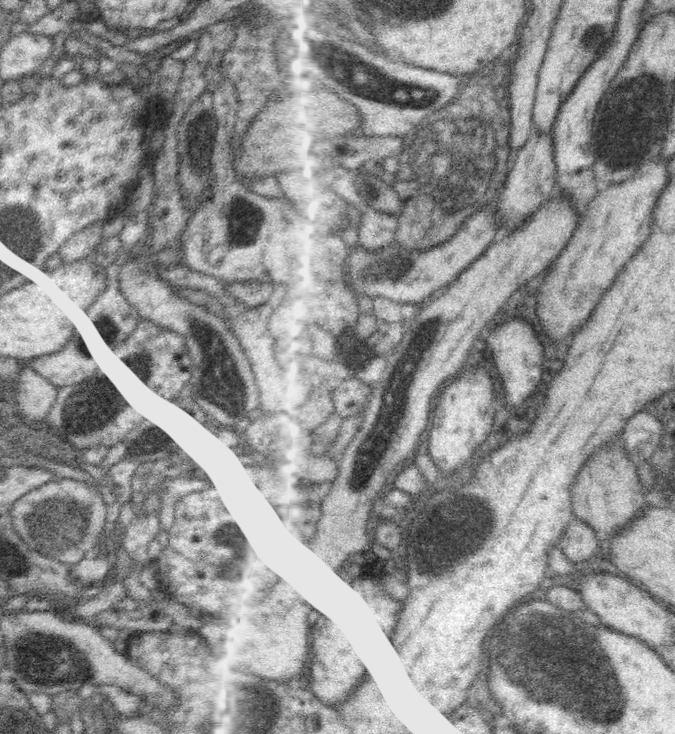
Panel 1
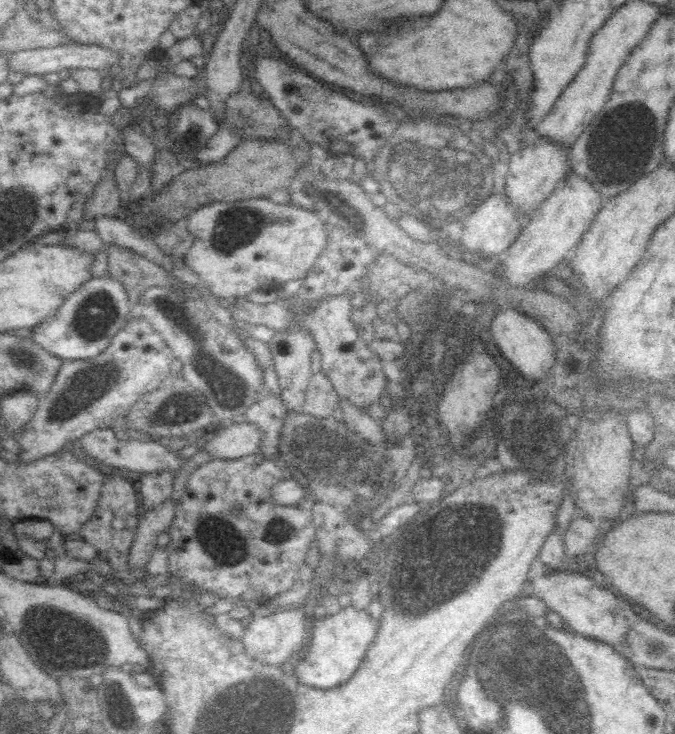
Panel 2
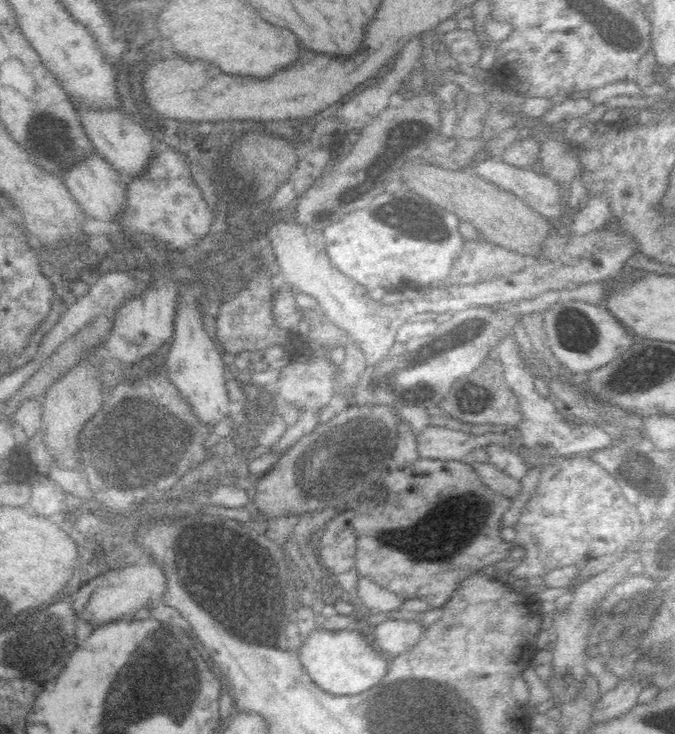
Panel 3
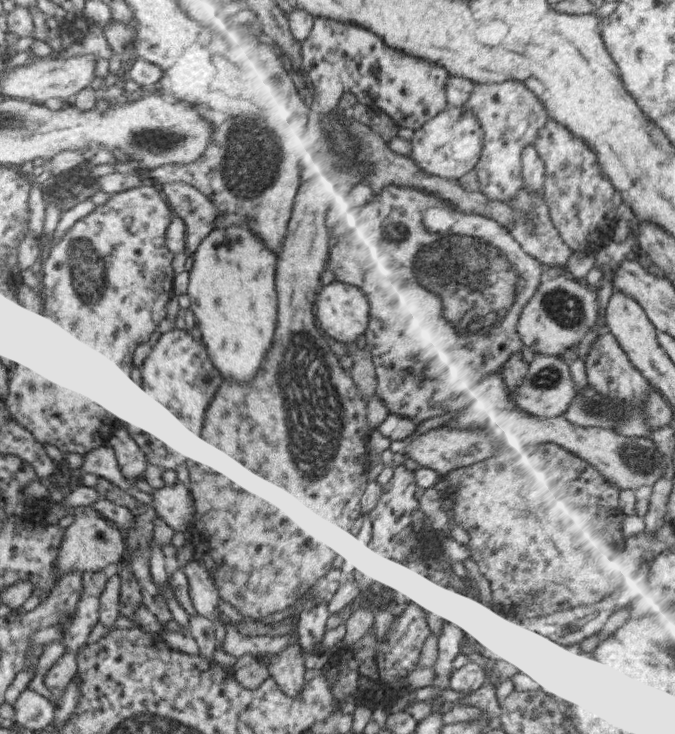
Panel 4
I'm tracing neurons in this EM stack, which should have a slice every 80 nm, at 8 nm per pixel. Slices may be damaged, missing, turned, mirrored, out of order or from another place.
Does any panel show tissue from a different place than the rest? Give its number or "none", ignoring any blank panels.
4

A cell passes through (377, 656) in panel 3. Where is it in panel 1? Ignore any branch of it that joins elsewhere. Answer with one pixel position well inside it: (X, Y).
(341, 643)

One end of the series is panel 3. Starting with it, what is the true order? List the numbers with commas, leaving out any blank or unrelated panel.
3, 2, 1

